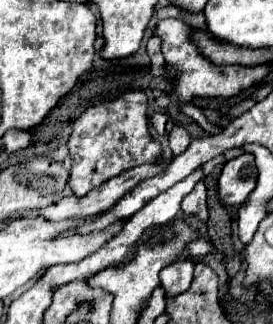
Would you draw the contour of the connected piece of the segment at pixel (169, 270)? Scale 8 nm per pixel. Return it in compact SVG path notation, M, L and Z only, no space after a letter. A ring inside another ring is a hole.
M190 261L172 263L160 271L160 281L168 295L178 295L178 291L182 291L182 285L190 285L188 283L190 279L192 279Z

